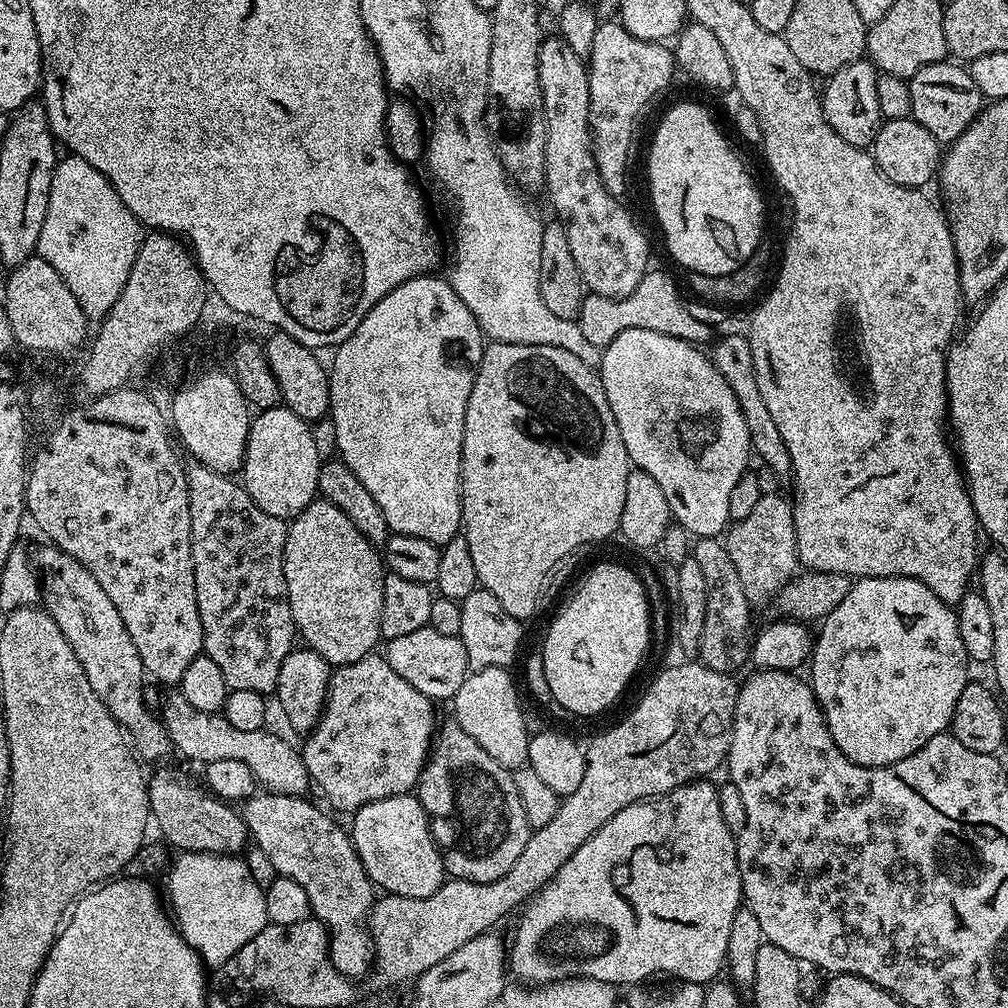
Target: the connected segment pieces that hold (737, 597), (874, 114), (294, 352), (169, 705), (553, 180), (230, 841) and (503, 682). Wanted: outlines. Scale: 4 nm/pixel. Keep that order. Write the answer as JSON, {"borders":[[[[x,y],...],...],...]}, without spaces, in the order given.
{"borders":[[[[714,536],[697,539],[690,549],[690,556],[698,562],[706,577],[706,618],[702,622],[699,663],[705,664],[710,670],[735,673],[735,668],[742,667],[744,663],[747,665],[750,660],[748,627],[752,624],[752,618],[748,614],[750,601],[746,586],[742,586],[738,570],[734,570],[734,562],[730,562],[730,554],[723,539]]],[[[861,58],[842,66],[834,75],[827,77],[825,86],[822,88],[822,103],[826,122],[838,134],[838,138],[843,138],[850,142],[850,146],[871,149],[876,131],[882,123],[882,117],[878,110],[878,82],[876,81],[878,69],[871,59]]],[[[273,331],[271,335],[268,341],[263,341],[262,347],[264,358],[278,382],[283,407],[309,422],[325,419],[330,412],[330,386],[325,361],[323,364],[313,349],[290,338],[285,332]]],[[[179,690],[163,697],[162,723],[172,739],[172,747],[178,753],[189,756],[192,760],[200,760],[201,765],[218,762],[218,758],[234,758],[237,762],[246,762],[256,776],[257,785],[263,786],[269,792],[277,792],[283,796],[305,795],[310,788],[310,777],[301,749],[296,748],[288,740],[275,736],[269,730],[238,730],[226,722],[222,714],[199,712],[186,702]]],[[[552,34],[552,37],[541,39],[540,53],[538,54],[538,80],[542,86],[542,98],[544,99],[544,109],[546,110],[546,154],[544,155],[544,183],[546,185],[546,196],[552,199],[552,208],[557,212],[559,223],[564,225],[566,230],[566,238],[570,238],[570,254],[574,254],[574,262],[580,271],[580,277],[584,280],[585,289],[591,295],[605,296],[606,298],[626,298],[626,294],[632,294],[638,282],[642,282],[642,278],[650,270],[648,264],[648,240],[644,237],[644,232],[638,225],[632,221],[632,216],[626,209],[620,205],[621,201],[617,197],[609,194],[604,179],[600,176],[600,171],[596,165],[596,153],[594,151],[594,141],[592,139],[592,130],[590,127],[590,86],[588,85],[588,69],[585,61],[578,54],[574,54],[574,50],[570,50],[570,46],[566,41],[561,40],[559,35]]],[[[160,768],[148,780],[148,803],[151,819],[164,836],[163,841],[177,851],[196,853],[222,853],[224,855],[241,855],[248,846],[248,827],[243,815],[233,805],[213,796],[205,789],[201,790],[190,782],[186,775],[172,769]]],[[[478,668],[469,671],[456,691],[454,719],[457,724],[504,768],[515,770],[528,763],[528,741],[530,731],[524,721],[524,712],[520,709],[520,696],[516,693],[516,684],[512,681],[508,668]]]]}

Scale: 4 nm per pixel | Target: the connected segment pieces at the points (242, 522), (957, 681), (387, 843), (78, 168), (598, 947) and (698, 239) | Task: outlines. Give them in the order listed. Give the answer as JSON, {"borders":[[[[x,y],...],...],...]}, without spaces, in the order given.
{"borders":[[[[192,462],[185,467],[186,482],[188,483],[188,501],[190,502],[190,518],[192,519],[192,561],[194,562],[194,586],[196,587],[196,601],[198,602],[198,614],[202,622],[202,634],[204,635],[203,655],[208,656],[222,670],[222,678],[226,678],[231,690],[254,690],[265,694],[276,691],[278,682],[278,670],[282,670],[282,662],[292,651],[298,640],[296,624],[292,621],[292,611],[288,601],[288,583],[284,577],[284,547],[288,537],[288,529],[285,521],[276,516],[266,514],[252,501],[250,494],[244,489],[243,483],[237,482],[232,476],[223,476],[206,466]]],[[[866,576],[857,579],[849,587],[846,598],[842,598],[842,602],[838,602],[838,606],[834,606],[834,610],[830,610],[830,614],[824,617],[819,628],[815,633],[812,645],[810,683],[816,695],[816,701],[819,702],[820,709],[824,711],[828,729],[838,750],[842,750],[842,754],[846,754],[846,758],[850,758],[850,762],[871,768],[893,764],[914,754],[914,750],[922,750],[922,746],[926,746],[926,742],[930,742],[930,738],[949,731],[954,706],[958,702],[958,697],[962,695],[962,690],[970,683],[970,676],[968,676],[970,661],[966,654],[966,646],[962,646],[962,634],[958,634],[955,611],[949,604],[942,602],[942,598],[938,598],[938,594],[934,594],[934,590],[930,590],[930,586],[926,586],[921,580],[905,576]]],[[[416,794],[391,796],[382,798],[378,802],[370,802],[359,808],[351,820],[352,844],[356,848],[356,853],[366,874],[377,889],[384,888],[380,890],[393,896],[426,898],[430,894],[434,894],[434,890],[438,890],[438,886],[444,883],[446,879],[444,856],[436,849],[436,840],[432,837],[431,830],[428,829],[428,812],[420,805]]],[[[71,154],[57,159],[50,186],[50,202],[42,234],[38,234],[36,252],[70,286],[70,294],[78,298],[89,321],[108,315],[110,306],[118,302],[122,286],[134,266],[134,258],[142,243],[142,225],[126,210],[114,186],[90,162]]],[[[701,778],[693,780],[691,784],[684,784],[680,788],[676,788],[672,792],[667,792],[664,796],[658,796],[650,800],[640,800],[636,804],[626,806],[626,810],[618,810],[618,814],[614,814],[614,818],[610,818],[610,822],[606,822],[606,826],[602,826],[602,830],[598,830],[586,843],[582,846],[578,846],[578,854],[574,854],[574,858],[570,858],[570,862],[566,862],[566,866],[562,866],[562,870],[558,870],[558,874],[550,881],[550,883],[544,885],[527,904],[523,905],[519,909],[516,920],[516,933],[512,936],[512,944],[510,940],[510,947],[506,952],[506,964],[512,972],[517,981],[525,986],[543,986],[546,984],[557,983],[569,976],[585,976],[591,980],[597,980],[603,984],[610,984],[613,986],[636,986],[641,982],[647,981],[649,978],[656,978],[659,972],[669,972],[669,977],[676,980],[689,980],[695,984],[707,985],[709,982],[717,979],[721,975],[722,969],[726,964],[726,946],[730,942],[730,926],[734,923],[734,914],[742,907],[742,893],[740,890],[740,871],[738,870],[738,858],[736,857],[736,836],[726,826],[726,822],[722,822],[722,810],[718,806],[718,788],[714,783],[709,782],[707,779]]],[[[676,104],[661,118],[660,125],[652,136],[652,145],[648,148],[648,192],[652,195],[652,208],[656,211],[656,220],[664,231],[664,244],[668,247],[669,254],[688,272],[701,272],[706,275],[730,274],[738,270],[754,254],[756,248],[761,247],[760,235],[764,232],[764,200],[760,197],[751,174],[744,169],[743,162],[736,157],[736,152],[728,145],[727,138],[720,133],[715,118],[700,104]]]]}

